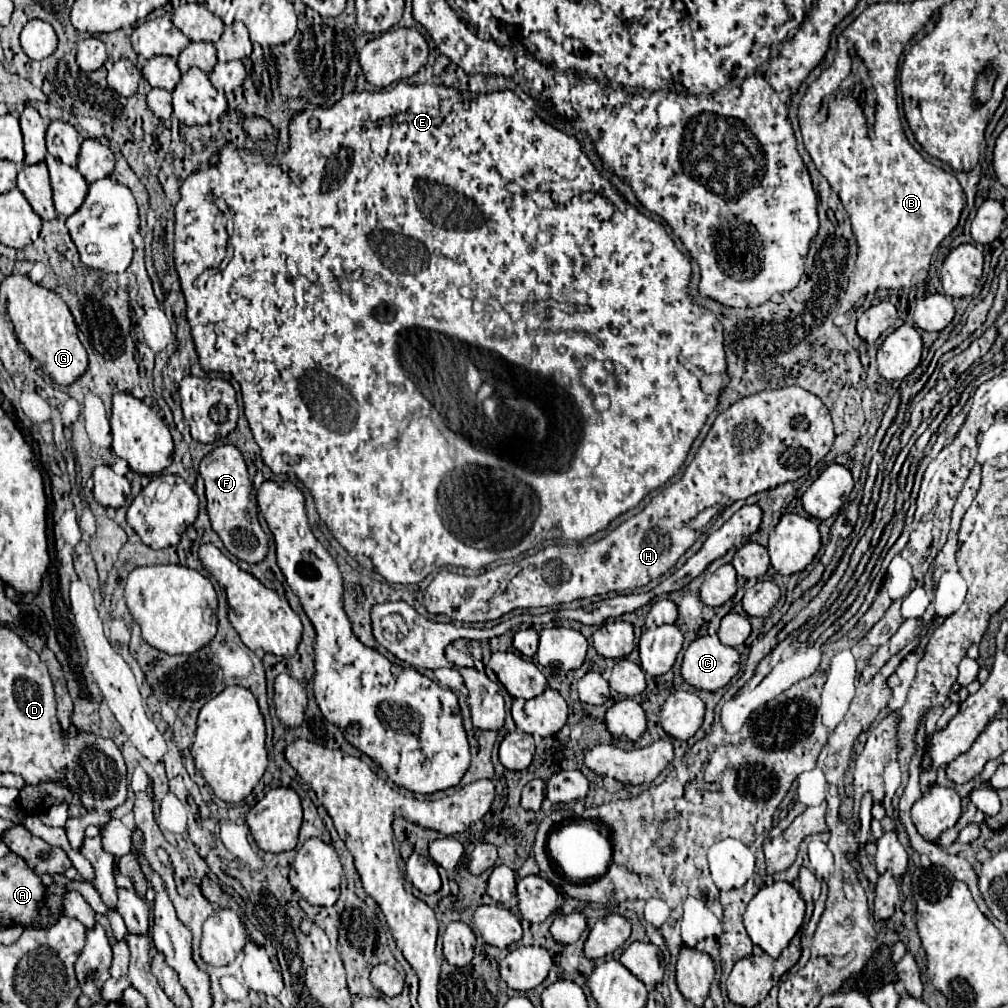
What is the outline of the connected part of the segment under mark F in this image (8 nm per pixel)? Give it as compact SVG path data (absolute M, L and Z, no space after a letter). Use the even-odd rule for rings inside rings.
M232 443L218 445L200 461L198 471L206 485L208 515L212 521L212 529L220 535L224 547L240 561L246 561L250 565L260 563L268 553L268 539L256 517L256 505L252 499L254 489L242 453Z

